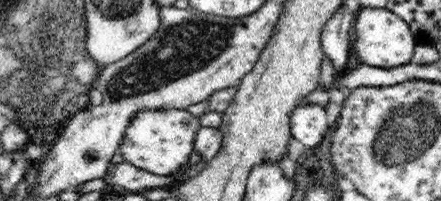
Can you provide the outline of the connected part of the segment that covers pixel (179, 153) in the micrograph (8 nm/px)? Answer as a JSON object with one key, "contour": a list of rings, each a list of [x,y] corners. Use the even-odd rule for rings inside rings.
{"contour":[[[141,109],[137,111],[124,130],[117,151],[124,162],[155,175],[180,173],[193,150],[194,136],[200,129],[201,120],[186,109]]]}

